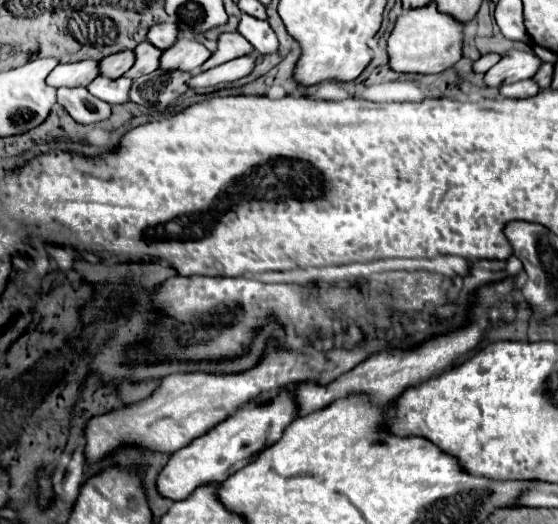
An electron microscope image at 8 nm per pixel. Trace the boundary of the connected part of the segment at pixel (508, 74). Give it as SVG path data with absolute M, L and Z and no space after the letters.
M508 51L502 59L484 73L484 81L488 87L500 87L504 83L516 83L524 79L532 79L540 69L542 61L532 51Z

